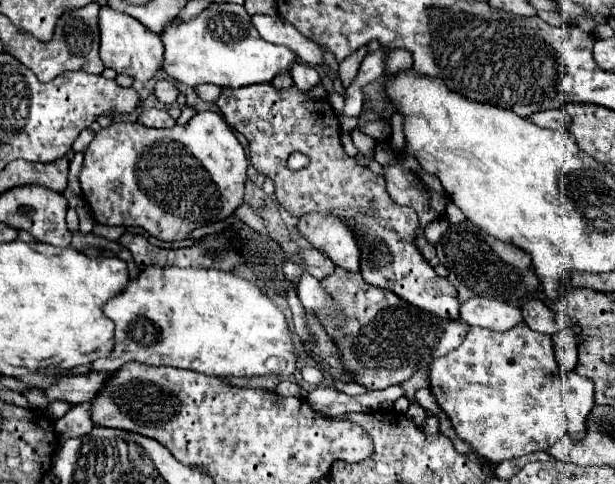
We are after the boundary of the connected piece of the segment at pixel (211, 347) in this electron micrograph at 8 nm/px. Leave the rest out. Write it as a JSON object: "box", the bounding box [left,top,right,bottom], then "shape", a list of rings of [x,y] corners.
{"box":[92,265,296,377],"shape":[[[148,265],[136,279],[130,279],[126,289],[112,297],[102,311],[116,325],[116,347],[110,357],[92,363],[94,371],[116,371],[128,361],[146,365],[168,365],[176,369],[190,369],[214,377],[252,377],[252,375],[292,375],[296,365],[294,345],[286,325],[284,313],[250,281],[218,271],[196,267],[164,267]]]}

